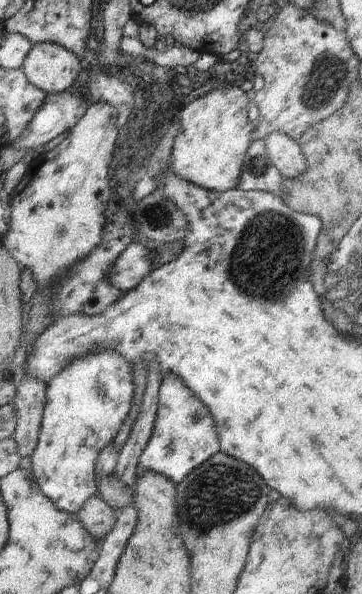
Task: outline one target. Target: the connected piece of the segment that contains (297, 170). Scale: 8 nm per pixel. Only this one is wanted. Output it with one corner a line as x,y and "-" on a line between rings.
276,132
266,139
271,160
291,179
307,173
307,159
301,145
287,133

